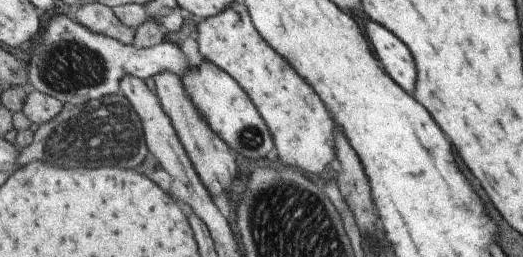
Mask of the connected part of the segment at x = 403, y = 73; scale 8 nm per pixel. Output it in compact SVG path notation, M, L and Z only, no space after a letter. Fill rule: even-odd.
M375 21L367 23L367 35L385 71L389 71L389 75L393 75L393 79L397 79L397 83L401 83L401 87L405 87L407 93L413 93L417 81L417 67L409 47L389 29Z

